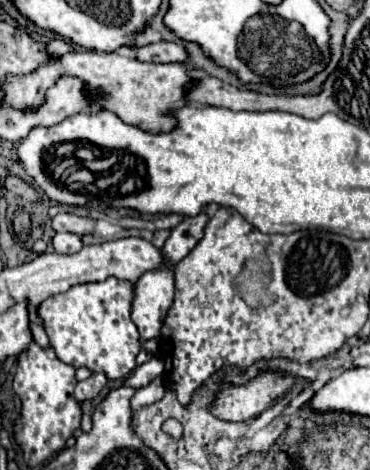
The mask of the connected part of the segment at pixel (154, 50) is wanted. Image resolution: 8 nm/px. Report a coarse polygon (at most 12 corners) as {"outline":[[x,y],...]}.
{"outline":[[175,42],[135,48],[143,62],[185,62],[187,50]]}

